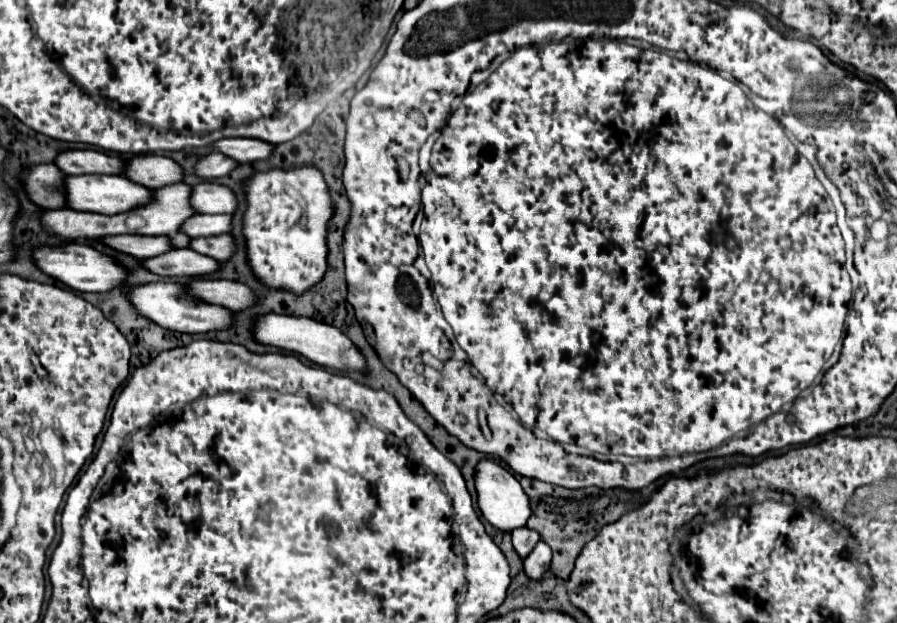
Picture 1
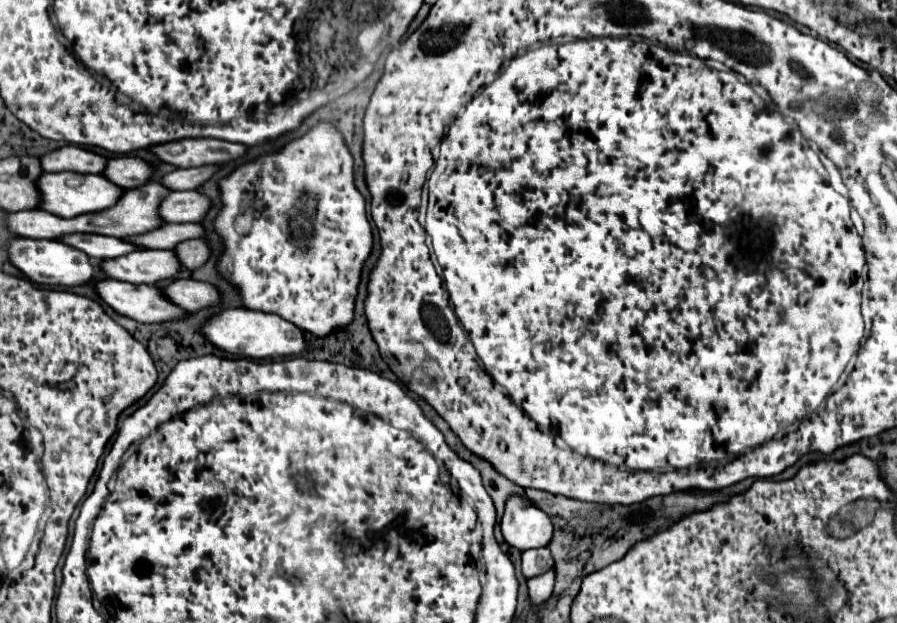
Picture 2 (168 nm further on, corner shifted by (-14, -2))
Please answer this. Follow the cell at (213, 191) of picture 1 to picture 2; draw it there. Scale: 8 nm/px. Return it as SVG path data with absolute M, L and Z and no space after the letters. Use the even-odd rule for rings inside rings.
M196 190L190 192L170 192L162 198L158 206L158 216L168 224L200 222L210 208L210 200Z

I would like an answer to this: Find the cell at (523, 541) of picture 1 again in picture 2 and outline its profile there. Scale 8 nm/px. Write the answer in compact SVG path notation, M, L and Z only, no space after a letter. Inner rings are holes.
M540 548L540 550L526 550L522 554L522 574L526 580L540 576L548 570L554 568L554 560L550 556L548 548Z

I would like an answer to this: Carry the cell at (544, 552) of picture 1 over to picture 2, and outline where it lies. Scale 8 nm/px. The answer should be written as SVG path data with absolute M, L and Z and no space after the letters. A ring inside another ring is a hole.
M550 570L548 574L542 574L542 578L530 578L528 580L528 596L530 596L530 602L534 606L544 604L550 598L552 588L554 588L554 570Z

